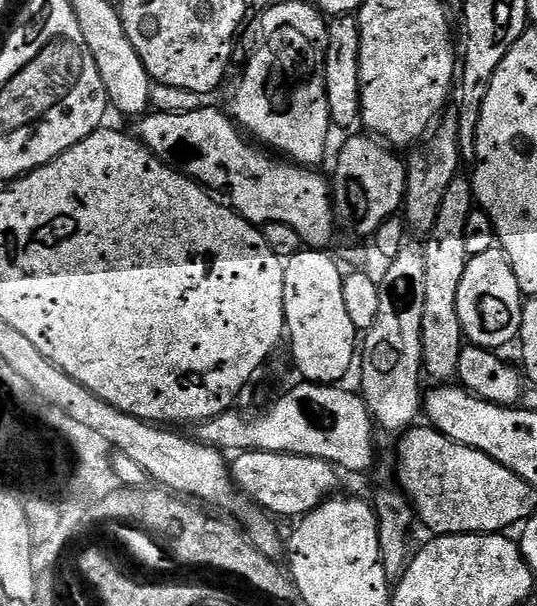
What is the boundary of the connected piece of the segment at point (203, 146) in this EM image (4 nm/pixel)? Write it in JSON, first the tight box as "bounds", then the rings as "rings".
{"bounds":[138,105,338,249],"rings":[[[201,105],[196,111],[186,113],[148,113],[139,123],[138,138],[151,155],[158,157],[168,167],[183,171],[189,179],[215,193],[248,223],[290,225],[290,229],[298,233],[301,244],[308,249],[327,248],[327,243],[338,235],[336,215],[332,211],[332,189],[329,180],[325,176],[323,179],[319,170],[301,167],[283,157],[277,157],[263,146],[250,141],[249,136],[234,122],[231,114],[224,112],[223,115],[216,107]]]}

